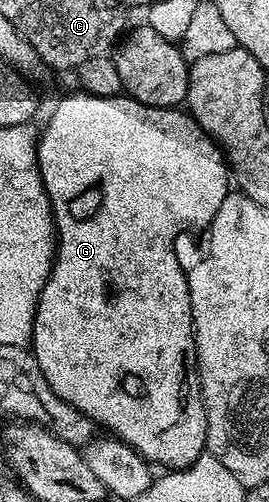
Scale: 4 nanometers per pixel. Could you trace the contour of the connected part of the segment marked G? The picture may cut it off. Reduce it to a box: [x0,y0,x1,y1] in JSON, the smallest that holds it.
[32,90,232,470]

